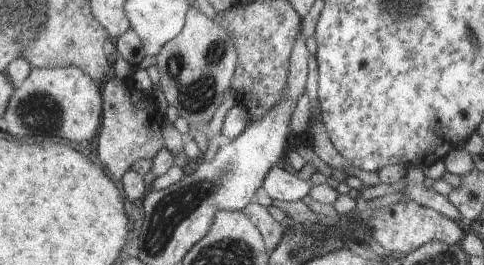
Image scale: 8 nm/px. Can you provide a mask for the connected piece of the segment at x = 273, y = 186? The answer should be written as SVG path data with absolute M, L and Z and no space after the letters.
M274 165L266 174L261 191L273 200L296 202L309 194L312 186L326 182L330 182L330 180L320 172L314 173L306 182L298 178L298 175L293 173L290 168Z

